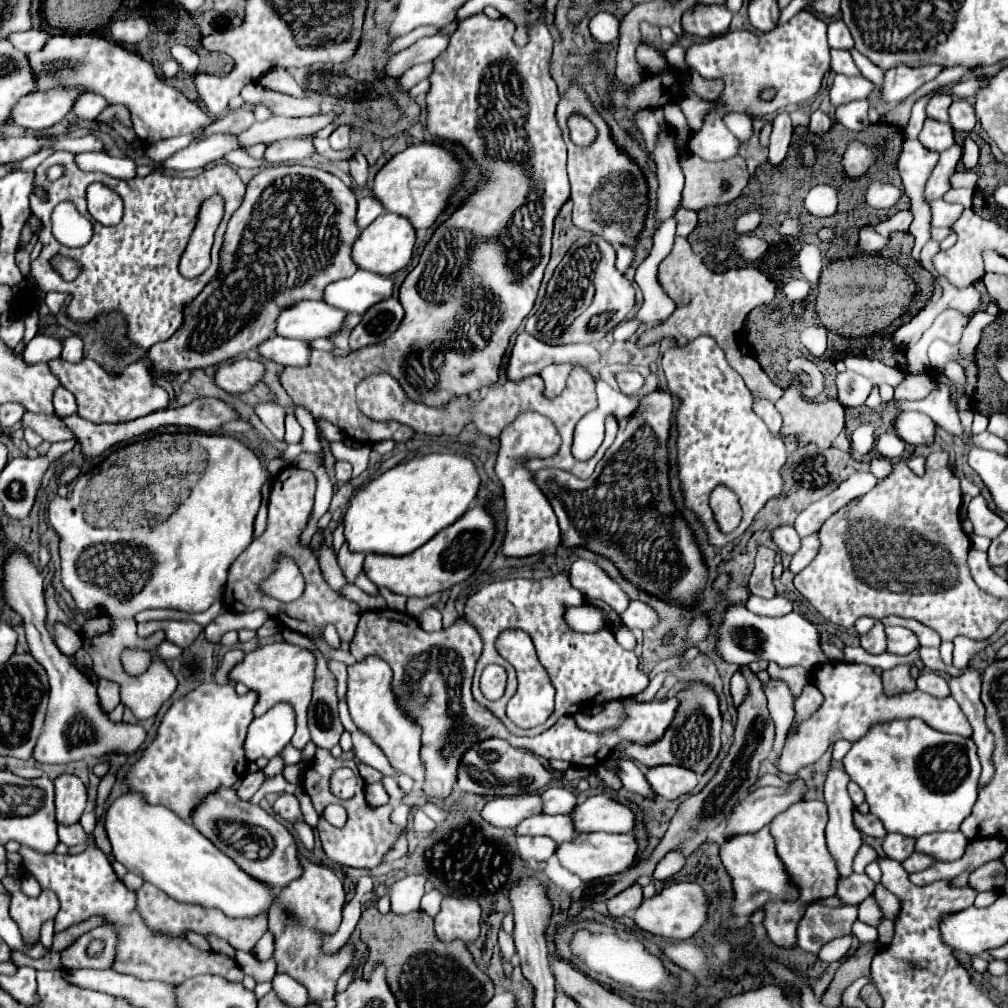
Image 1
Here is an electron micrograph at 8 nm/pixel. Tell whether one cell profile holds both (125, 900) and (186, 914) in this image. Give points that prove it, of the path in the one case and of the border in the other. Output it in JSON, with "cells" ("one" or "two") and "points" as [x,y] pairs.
{"cells":"two","points":[[136,892],[136,911],[140,914],[144,925],[149,930],[164,932],[176,939],[185,939]]}

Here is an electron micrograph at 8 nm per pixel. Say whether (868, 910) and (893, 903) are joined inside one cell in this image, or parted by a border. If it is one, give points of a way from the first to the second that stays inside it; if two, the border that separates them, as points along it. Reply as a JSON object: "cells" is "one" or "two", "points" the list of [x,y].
{"cells":"two","points":[[872,896],[875,899],[875,902],[879,905],[879,908],[881,909],[883,916]]}

